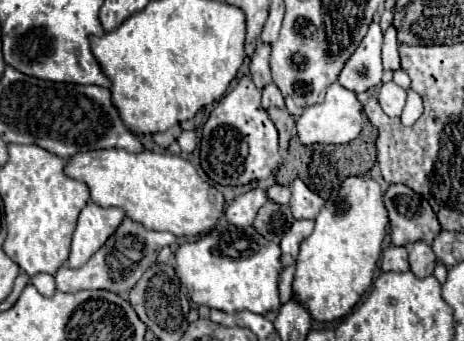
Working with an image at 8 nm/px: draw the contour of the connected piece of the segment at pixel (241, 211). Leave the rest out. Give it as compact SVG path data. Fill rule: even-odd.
M261 188L249 190L243 196L237 196L235 202L225 210L227 220L237 226L237 228L245 228L251 226L255 220L257 210L267 202L267 194Z

